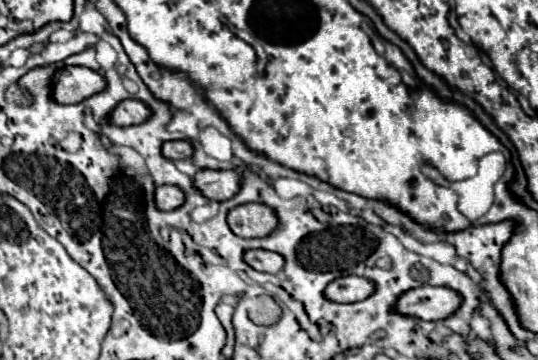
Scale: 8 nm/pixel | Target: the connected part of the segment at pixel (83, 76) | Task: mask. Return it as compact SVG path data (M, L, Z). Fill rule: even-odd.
M64 67L54 77L54 101L58 103L80 103L104 89L104 75L88 67Z

